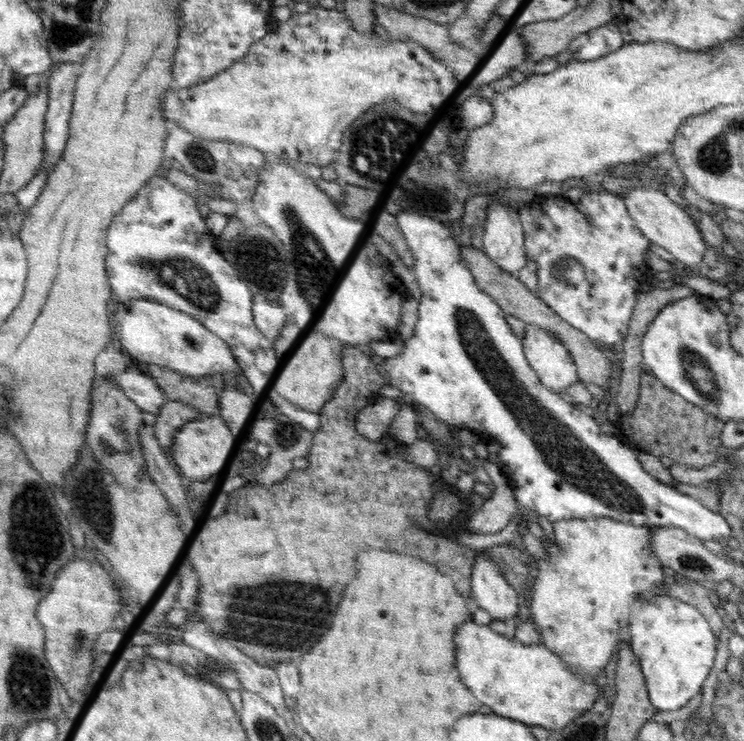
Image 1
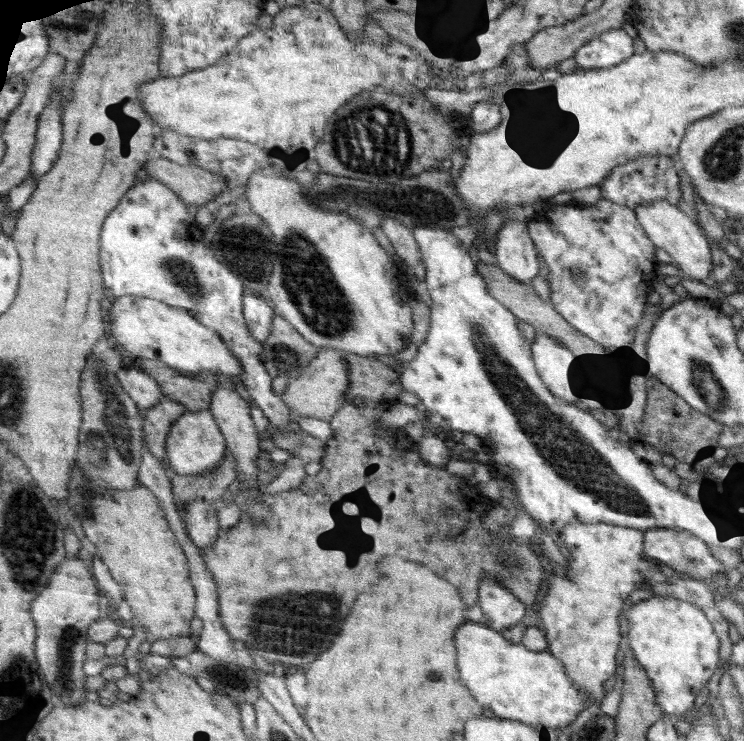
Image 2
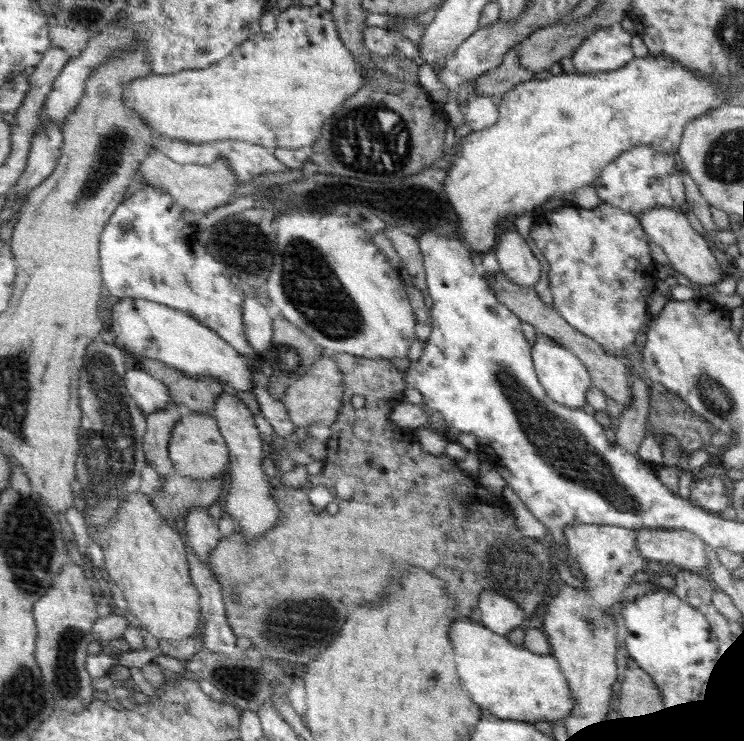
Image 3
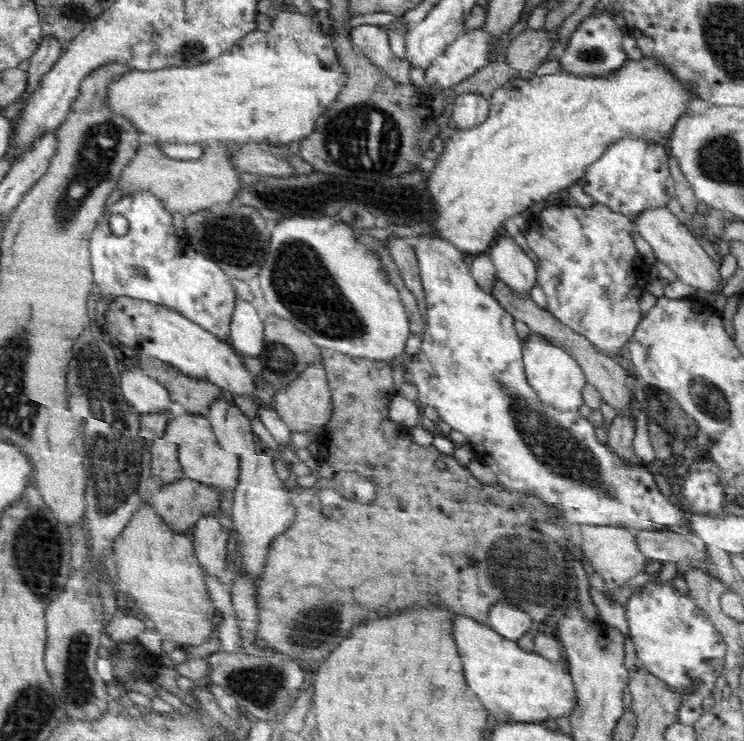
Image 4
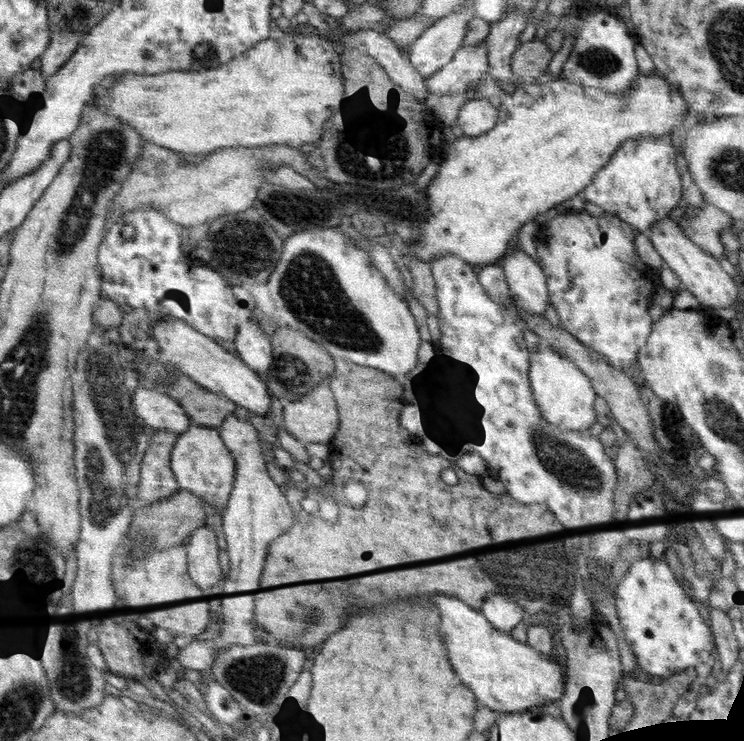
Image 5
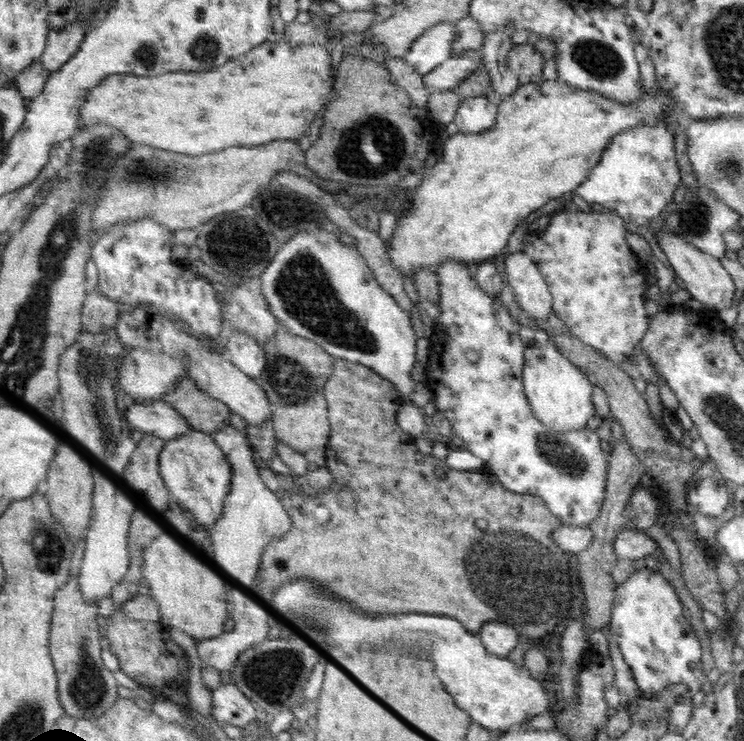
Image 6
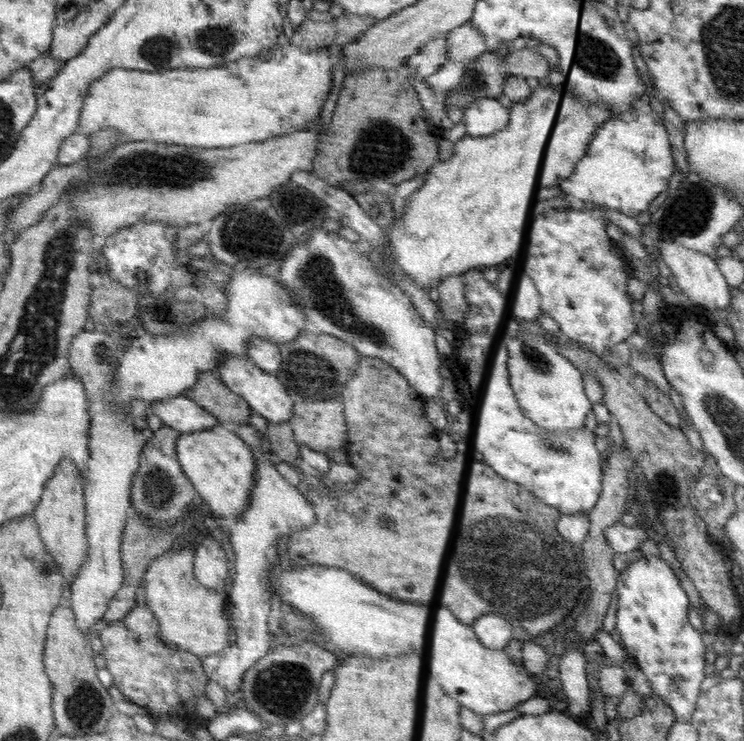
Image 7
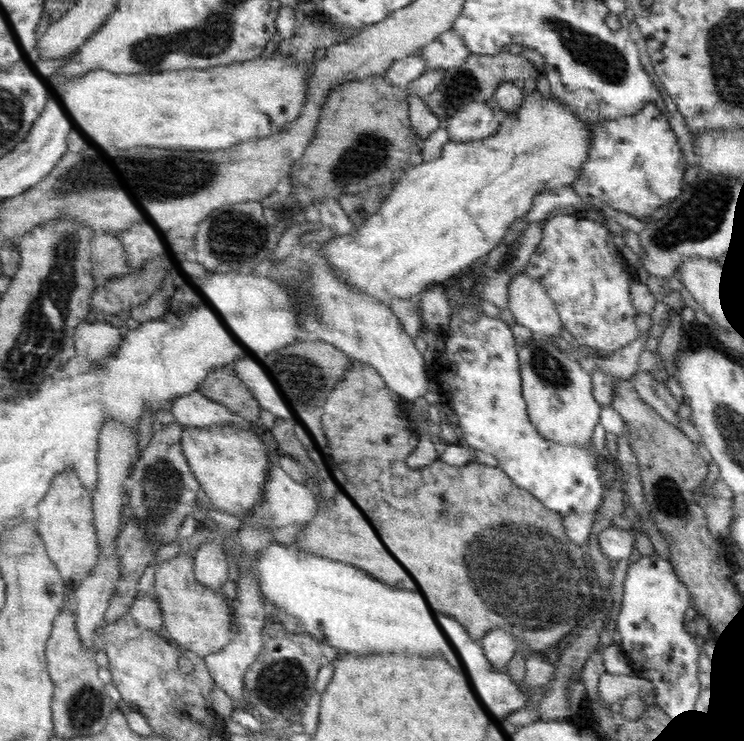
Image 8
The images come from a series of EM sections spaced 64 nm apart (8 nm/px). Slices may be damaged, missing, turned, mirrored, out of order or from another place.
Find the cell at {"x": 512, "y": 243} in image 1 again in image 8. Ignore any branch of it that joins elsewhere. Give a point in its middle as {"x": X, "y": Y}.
{"x": 527, "y": 299}

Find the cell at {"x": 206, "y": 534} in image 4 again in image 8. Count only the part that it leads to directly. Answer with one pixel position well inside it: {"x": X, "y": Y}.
{"x": 211, "y": 569}

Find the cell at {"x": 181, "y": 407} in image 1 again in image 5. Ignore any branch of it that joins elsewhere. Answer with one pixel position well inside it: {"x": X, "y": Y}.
{"x": 156, "y": 483}

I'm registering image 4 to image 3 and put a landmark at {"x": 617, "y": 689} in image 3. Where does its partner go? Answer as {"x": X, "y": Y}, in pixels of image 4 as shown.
{"x": 625, "y": 691}

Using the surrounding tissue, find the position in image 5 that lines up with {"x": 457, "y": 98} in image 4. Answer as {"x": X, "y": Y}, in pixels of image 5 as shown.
{"x": 465, "y": 104}

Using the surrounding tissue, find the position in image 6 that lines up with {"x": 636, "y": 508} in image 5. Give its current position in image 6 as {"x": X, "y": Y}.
{"x": 630, "y": 496}

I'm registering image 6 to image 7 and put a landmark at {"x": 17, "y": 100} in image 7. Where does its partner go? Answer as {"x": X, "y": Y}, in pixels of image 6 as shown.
{"x": 10, "y": 104}

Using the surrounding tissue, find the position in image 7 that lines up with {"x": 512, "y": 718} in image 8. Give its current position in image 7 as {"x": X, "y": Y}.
{"x": 512, "y": 707}

